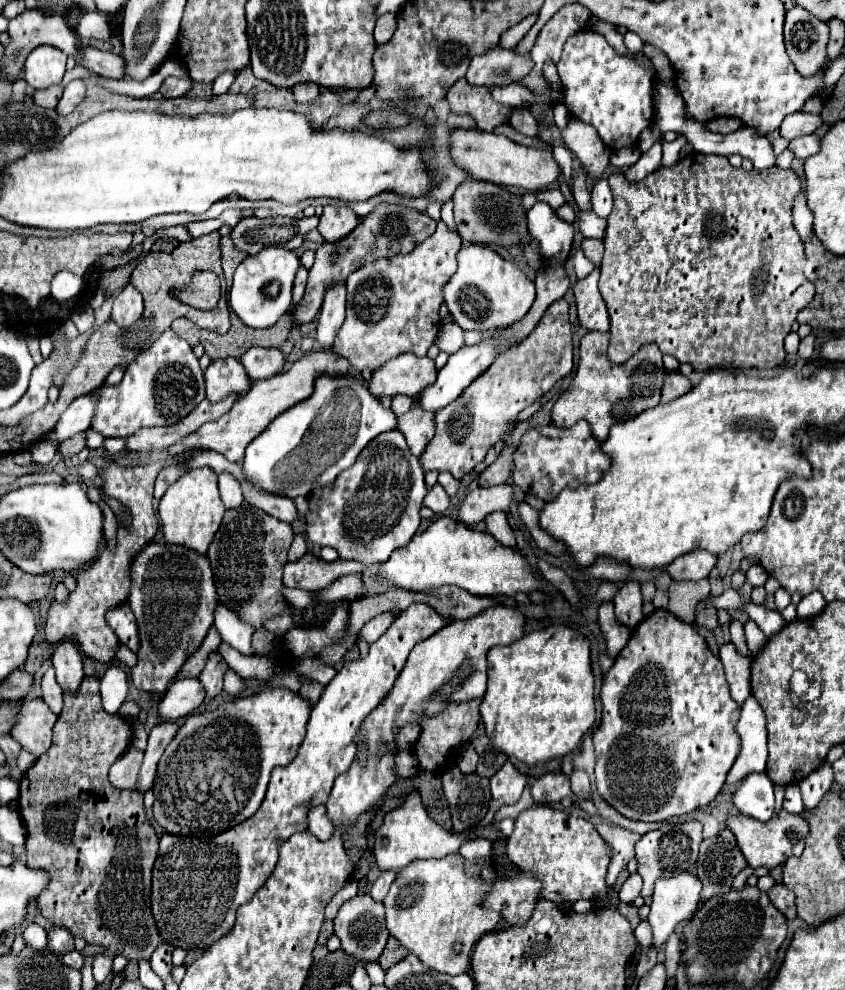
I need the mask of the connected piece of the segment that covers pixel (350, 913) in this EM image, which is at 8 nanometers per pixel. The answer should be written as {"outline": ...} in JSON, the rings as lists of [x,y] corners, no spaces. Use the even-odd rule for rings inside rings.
{"outline":[[[359,894],[347,900],[339,908],[339,914],[335,916],[333,924],[335,924],[335,934],[341,940],[341,948],[361,962],[377,960],[389,938],[389,932],[385,926],[385,908],[381,902],[375,902],[369,894]]]}

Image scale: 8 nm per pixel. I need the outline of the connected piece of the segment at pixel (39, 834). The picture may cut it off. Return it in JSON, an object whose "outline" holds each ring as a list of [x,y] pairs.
{"outline":[[[85,678],[77,696],[65,692],[65,706],[55,722],[51,748],[23,774],[19,810],[27,826],[27,864],[33,870],[41,868],[49,872],[49,882],[37,896],[41,916],[69,930],[73,936],[85,938],[89,944],[105,946],[115,956],[123,954],[129,962],[139,962],[141,958],[151,958],[153,950],[161,944],[149,908],[151,870],[157,858],[159,838],[145,818],[143,794],[117,790],[107,780],[109,766],[129,748],[131,740],[131,724],[103,710],[99,680]]]}

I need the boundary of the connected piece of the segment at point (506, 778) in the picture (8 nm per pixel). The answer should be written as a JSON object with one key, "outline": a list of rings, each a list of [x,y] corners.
{"outline":[[[505,762],[503,768],[491,778],[491,796],[503,804],[515,804],[527,784],[527,776],[521,774],[511,762]]]}

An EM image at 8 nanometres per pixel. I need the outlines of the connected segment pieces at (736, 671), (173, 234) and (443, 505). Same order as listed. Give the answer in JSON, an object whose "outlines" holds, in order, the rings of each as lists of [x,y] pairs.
{"outlines":[[[[729,642],[719,648],[719,660],[725,668],[731,698],[737,704],[743,704],[751,696],[751,692],[749,692],[749,660],[751,658],[737,654],[735,646]]],[[[175,226],[175,228],[163,228],[163,230],[157,230],[153,234],[153,238],[157,240],[158,238],[177,238],[179,242],[189,242],[191,236],[189,232],[183,228],[183,226]]],[[[435,484],[435,486],[427,492],[427,496],[425,496],[425,506],[431,508],[433,512],[437,512],[437,514],[441,514],[441,512],[445,512],[445,510],[449,508],[449,494],[443,490],[441,484]]]]}

